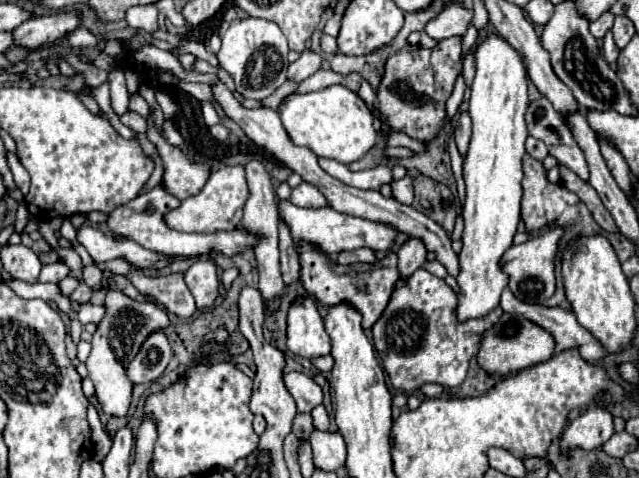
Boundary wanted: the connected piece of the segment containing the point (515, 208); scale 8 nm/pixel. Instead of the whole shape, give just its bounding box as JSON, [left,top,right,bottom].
[457,35,529,323]

